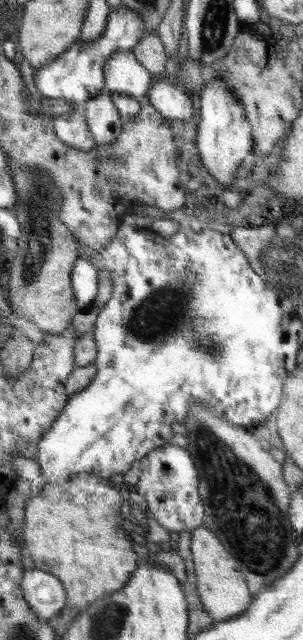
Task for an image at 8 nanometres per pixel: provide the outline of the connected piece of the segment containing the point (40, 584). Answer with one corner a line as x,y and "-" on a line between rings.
34,568
24,571
23,595
41,618
54,617
66,606
66,590
54,575

